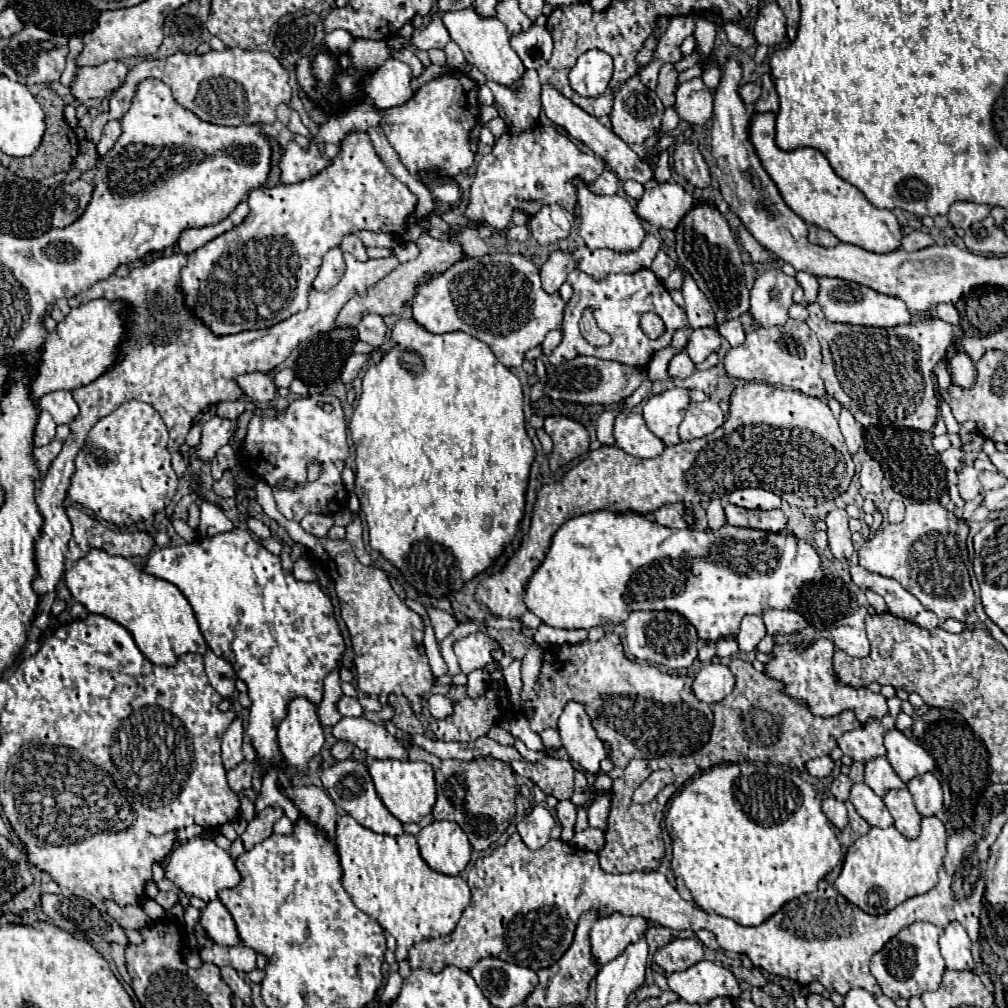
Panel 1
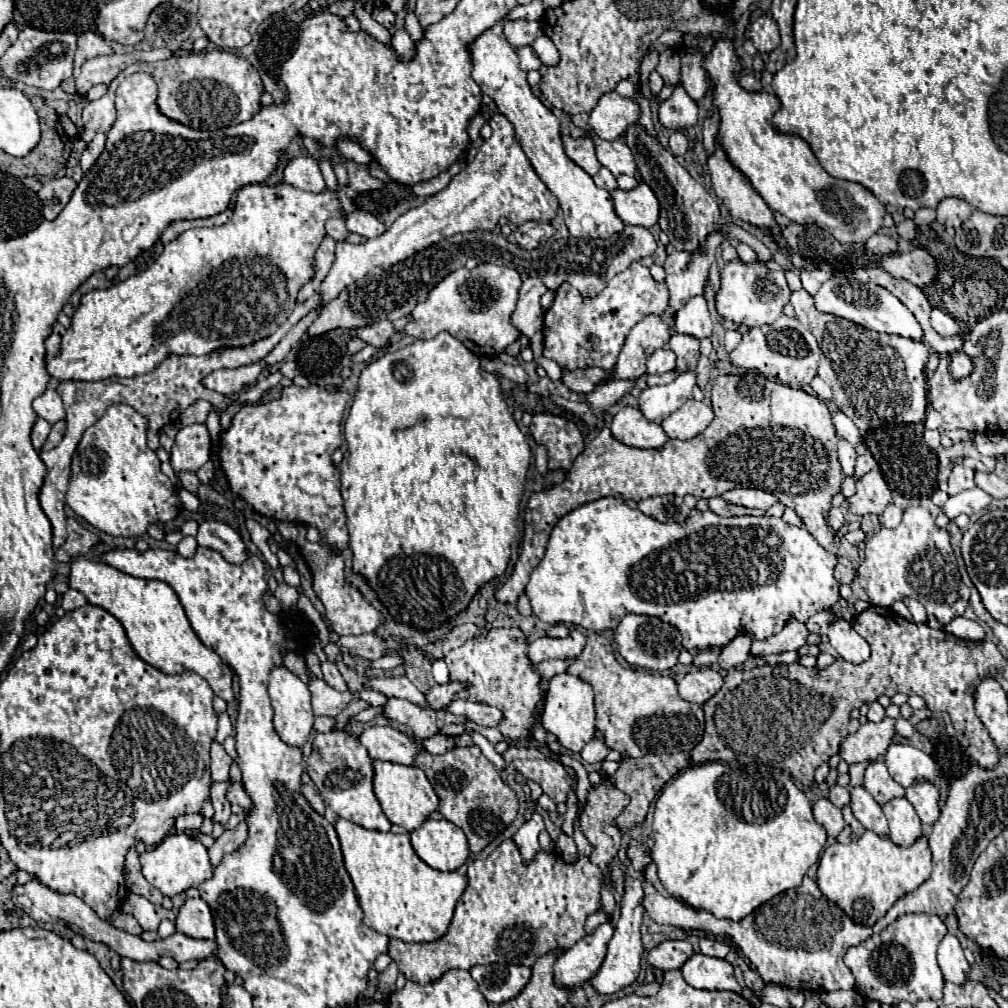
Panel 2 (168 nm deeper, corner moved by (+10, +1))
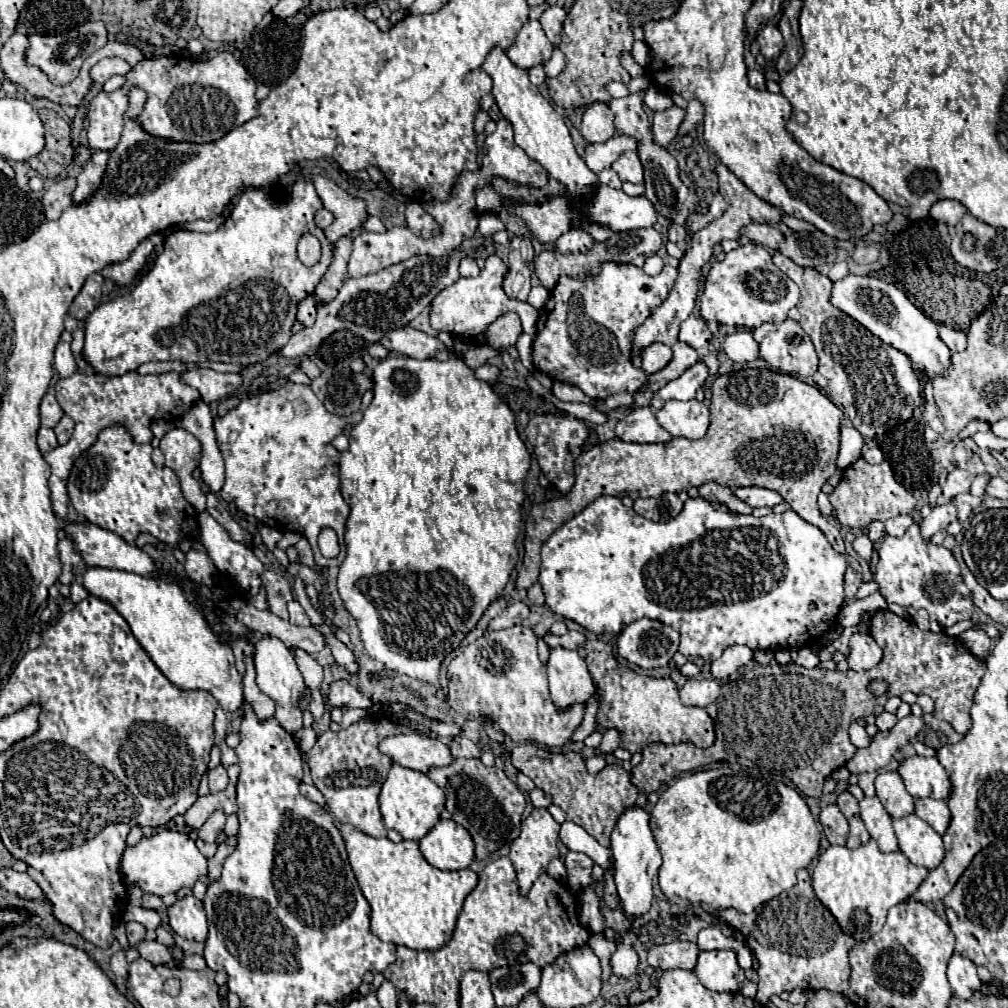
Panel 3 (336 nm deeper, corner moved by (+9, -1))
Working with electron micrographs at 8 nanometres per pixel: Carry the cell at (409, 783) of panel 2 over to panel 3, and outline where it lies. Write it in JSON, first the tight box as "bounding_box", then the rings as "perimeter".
{"bounding_box":[380,764,444,840],"perimeter":[[[394,764],[390,768],[388,778],[380,790],[380,812],[386,828],[400,832],[402,838],[406,840],[420,840],[440,820],[442,810],[444,810],[444,792],[426,774],[404,768],[400,764]]]}

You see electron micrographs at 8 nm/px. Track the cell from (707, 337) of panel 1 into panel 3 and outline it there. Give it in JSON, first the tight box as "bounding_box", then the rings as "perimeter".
{"bounding_box":[634,342,700,406],"perimeter":[[[676,342],[676,344],[672,346],[672,352],[674,352],[674,356],[672,356],[672,360],[668,362],[668,366],[664,366],[660,372],[648,376],[648,388],[646,388],[644,392],[636,392],[636,402],[634,402],[634,406],[648,406],[652,394],[654,394],[658,388],[662,388],[662,386],[668,384],[670,380],[682,376],[682,374],[684,374],[690,366],[694,366],[694,364],[698,362],[698,358],[700,358],[698,352],[696,352],[692,346],[688,346],[686,342]]]}

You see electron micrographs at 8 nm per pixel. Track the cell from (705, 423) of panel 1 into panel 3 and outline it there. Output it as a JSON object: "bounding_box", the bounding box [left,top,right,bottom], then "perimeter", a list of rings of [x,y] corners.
{"bounding_box":[656,400,710,440],"perimeter":[[[668,400],[662,410],[656,412],[656,420],[672,436],[700,440],[710,424],[708,408],[698,400]]]}

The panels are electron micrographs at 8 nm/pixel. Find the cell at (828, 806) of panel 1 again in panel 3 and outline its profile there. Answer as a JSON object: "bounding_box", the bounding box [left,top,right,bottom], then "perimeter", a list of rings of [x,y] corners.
{"bounding_box":[820,804,848,844],"perimeter":[[[828,804],[820,810],[820,824],[824,828],[824,834],[830,844],[846,844],[846,834],[848,834],[848,820],[840,812],[836,804]]]}

